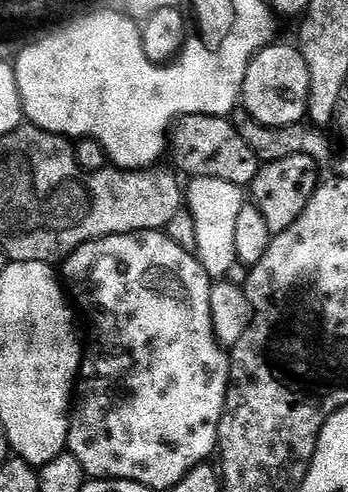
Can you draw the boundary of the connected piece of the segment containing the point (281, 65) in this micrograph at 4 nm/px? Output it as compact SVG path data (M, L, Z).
M268 44L255 55L245 72L241 95L242 109L265 126L294 126L307 118L309 68L294 45Z

